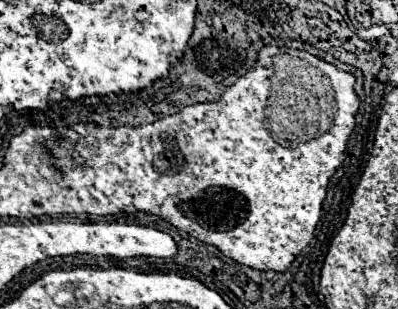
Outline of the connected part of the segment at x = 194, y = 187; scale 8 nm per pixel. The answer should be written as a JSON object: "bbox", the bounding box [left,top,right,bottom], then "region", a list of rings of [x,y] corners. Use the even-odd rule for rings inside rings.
{"bbox":[54,45,360,271],"region":[[[264,45],[256,51],[256,65],[236,83],[228,85],[218,101],[188,105],[174,115],[140,127],[100,127],[88,123],[88,133],[76,137],[72,137],[70,127],[54,131],[58,135],[68,133],[70,161],[78,161],[78,165],[74,165],[78,173],[86,169],[86,149],[90,149],[90,157],[98,161],[100,141],[106,145],[106,161],[110,161],[110,165],[106,165],[106,177],[114,173],[114,185],[122,181],[122,189],[130,189],[130,193],[138,193],[138,189],[146,193],[146,189],[150,189],[150,193],[166,197],[166,201],[154,201],[154,197],[150,197],[150,201],[142,201],[142,205],[130,205],[126,213],[160,217],[198,241],[218,247],[240,265],[260,271],[284,271],[310,243],[320,219],[328,181],[344,163],[346,143],[354,131],[354,115],[360,107],[354,81],[352,73],[338,69],[306,49],[274,49],[272,45]]]}

